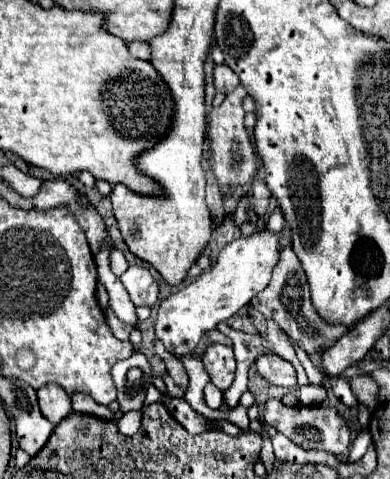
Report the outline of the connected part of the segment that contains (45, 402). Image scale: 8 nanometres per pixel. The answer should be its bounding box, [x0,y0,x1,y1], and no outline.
[37,383,73,425]

